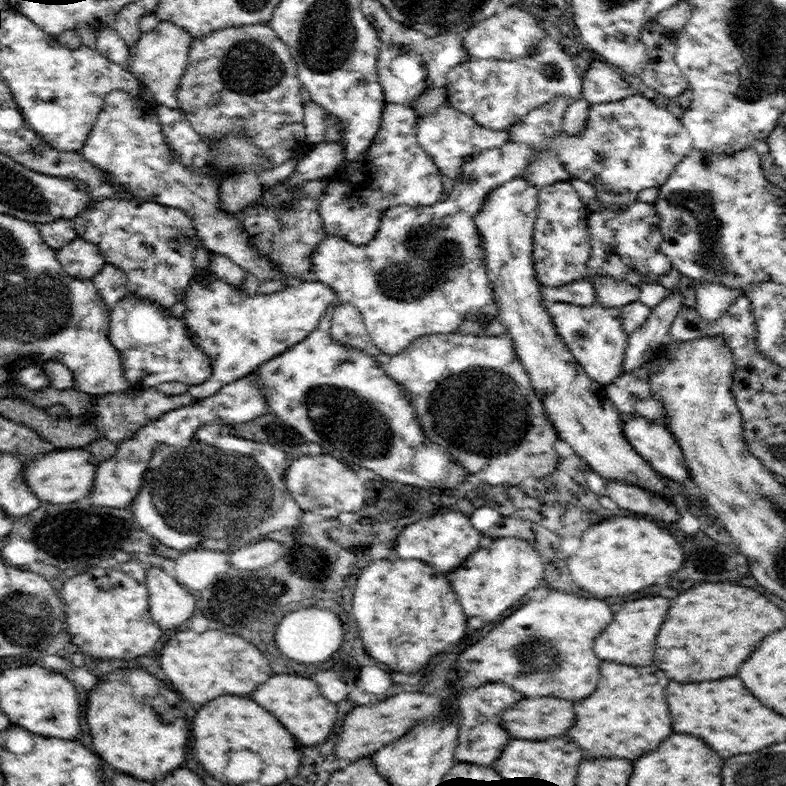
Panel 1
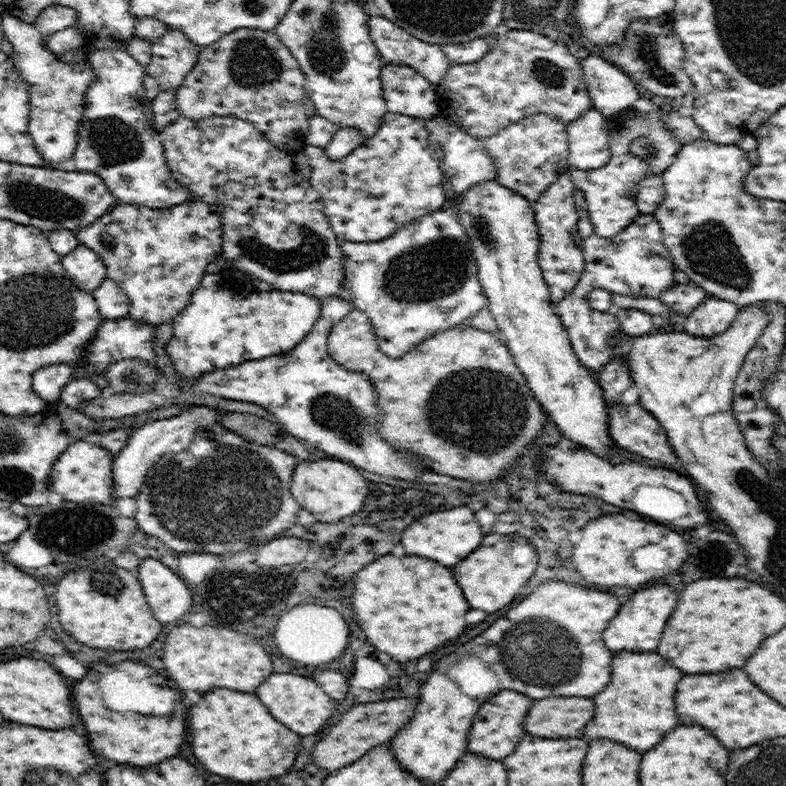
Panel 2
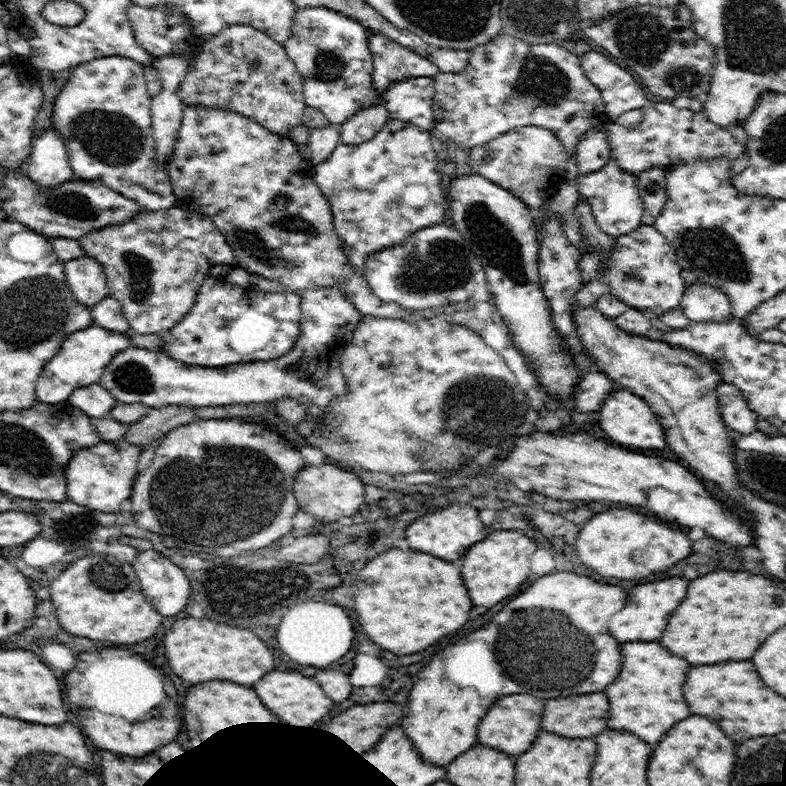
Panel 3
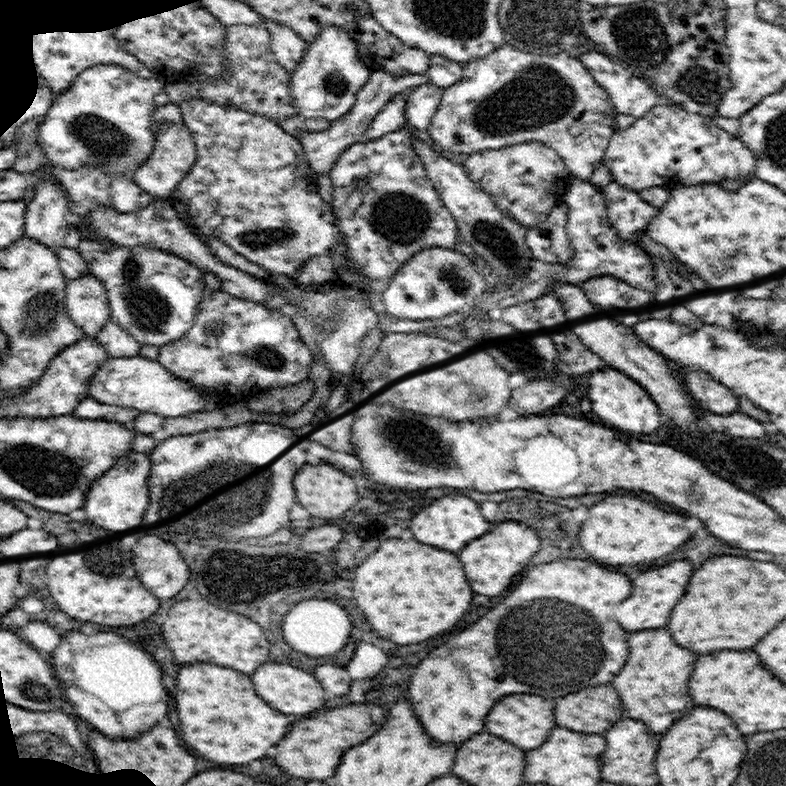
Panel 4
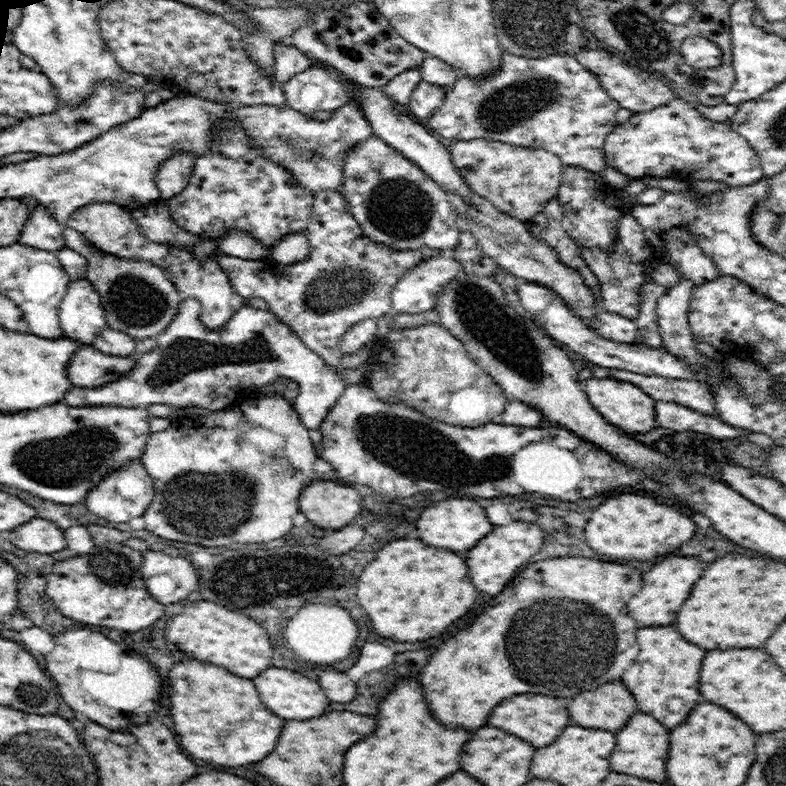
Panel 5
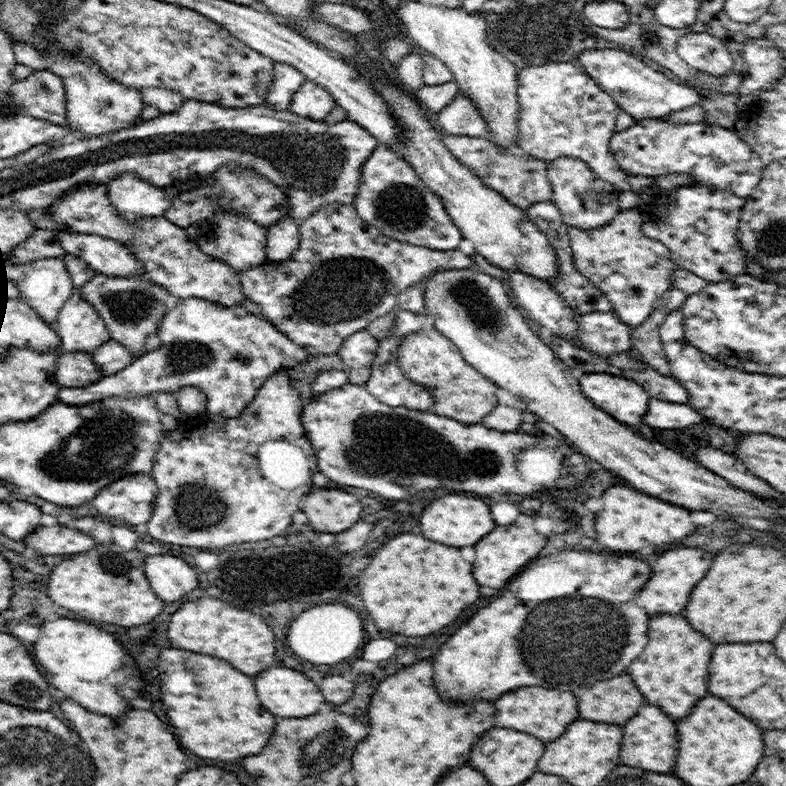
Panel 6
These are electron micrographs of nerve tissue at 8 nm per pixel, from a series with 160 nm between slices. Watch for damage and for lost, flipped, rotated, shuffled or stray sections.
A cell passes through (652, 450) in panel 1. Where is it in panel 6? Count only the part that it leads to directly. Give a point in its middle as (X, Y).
(628, 402)

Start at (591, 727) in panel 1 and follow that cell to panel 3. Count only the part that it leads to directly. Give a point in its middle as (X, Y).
(648, 699)

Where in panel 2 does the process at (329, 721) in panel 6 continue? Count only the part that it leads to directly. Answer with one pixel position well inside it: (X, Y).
(365, 726)

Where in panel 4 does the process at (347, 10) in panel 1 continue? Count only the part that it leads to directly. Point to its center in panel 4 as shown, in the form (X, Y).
(326, 85)

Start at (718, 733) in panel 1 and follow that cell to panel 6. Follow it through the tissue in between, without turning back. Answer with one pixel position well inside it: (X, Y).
(750, 677)

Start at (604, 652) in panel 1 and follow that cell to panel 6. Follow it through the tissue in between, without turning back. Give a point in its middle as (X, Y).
(668, 592)

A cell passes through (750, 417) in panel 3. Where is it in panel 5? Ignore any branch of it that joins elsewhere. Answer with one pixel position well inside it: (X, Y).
(696, 395)

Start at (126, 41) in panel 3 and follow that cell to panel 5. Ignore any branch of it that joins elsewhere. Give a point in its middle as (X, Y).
(59, 28)

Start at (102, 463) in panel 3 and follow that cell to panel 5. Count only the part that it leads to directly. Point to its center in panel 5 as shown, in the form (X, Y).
(126, 494)

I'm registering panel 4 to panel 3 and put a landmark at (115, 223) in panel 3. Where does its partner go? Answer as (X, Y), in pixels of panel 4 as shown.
(118, 230)

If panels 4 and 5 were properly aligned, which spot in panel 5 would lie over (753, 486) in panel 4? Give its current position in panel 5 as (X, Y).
(756, 494)

